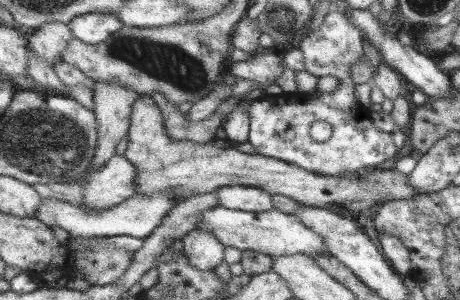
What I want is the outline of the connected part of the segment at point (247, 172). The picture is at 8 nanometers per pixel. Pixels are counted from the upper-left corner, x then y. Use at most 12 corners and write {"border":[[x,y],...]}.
{"border":[[151,96],[133,105],[136,195],[177,203],[252,186],[307,207],[368,211],[418,194],[407,175],[327,176],[168,136]]}

